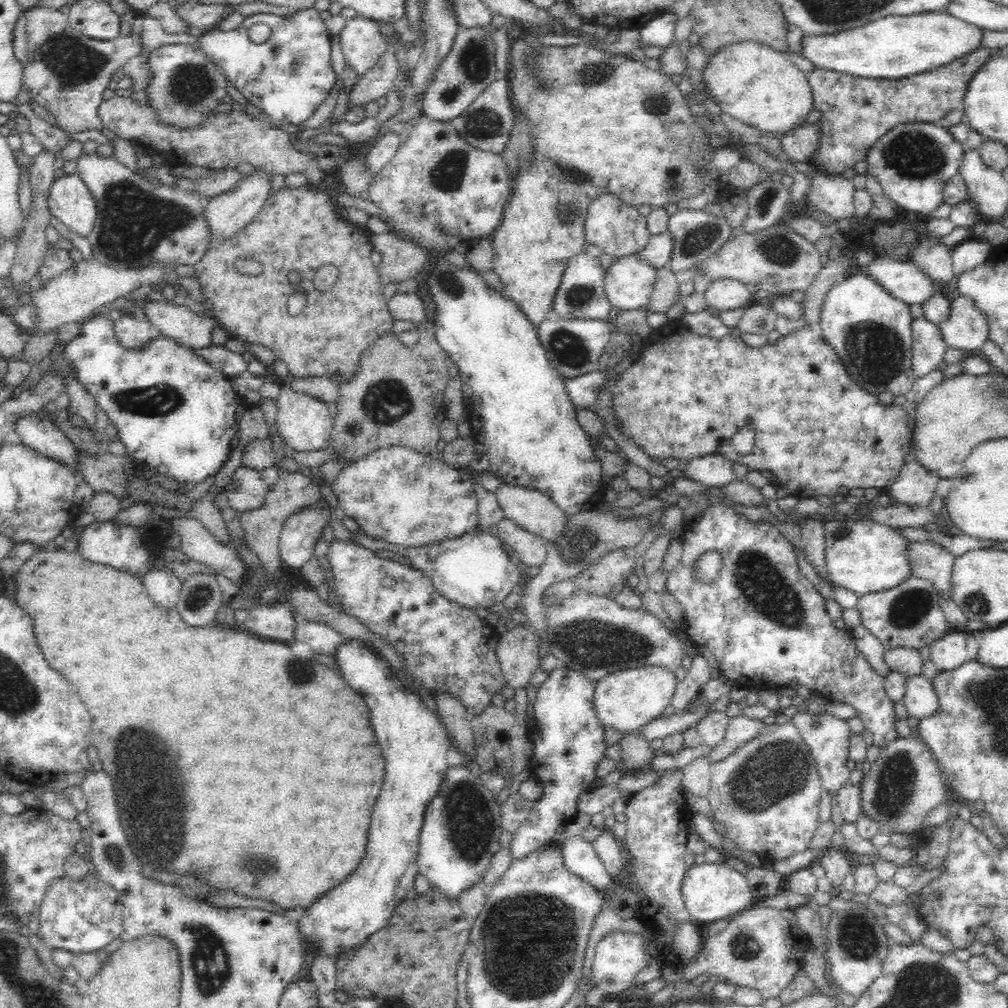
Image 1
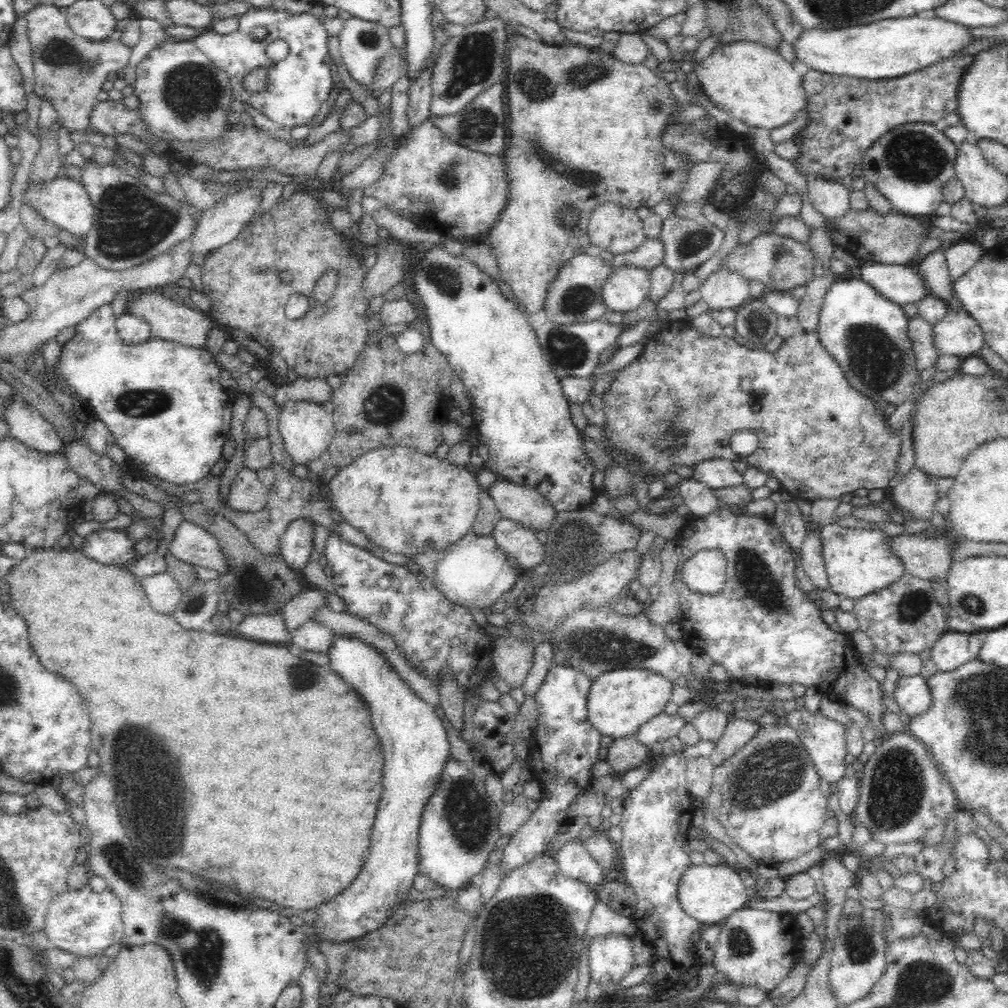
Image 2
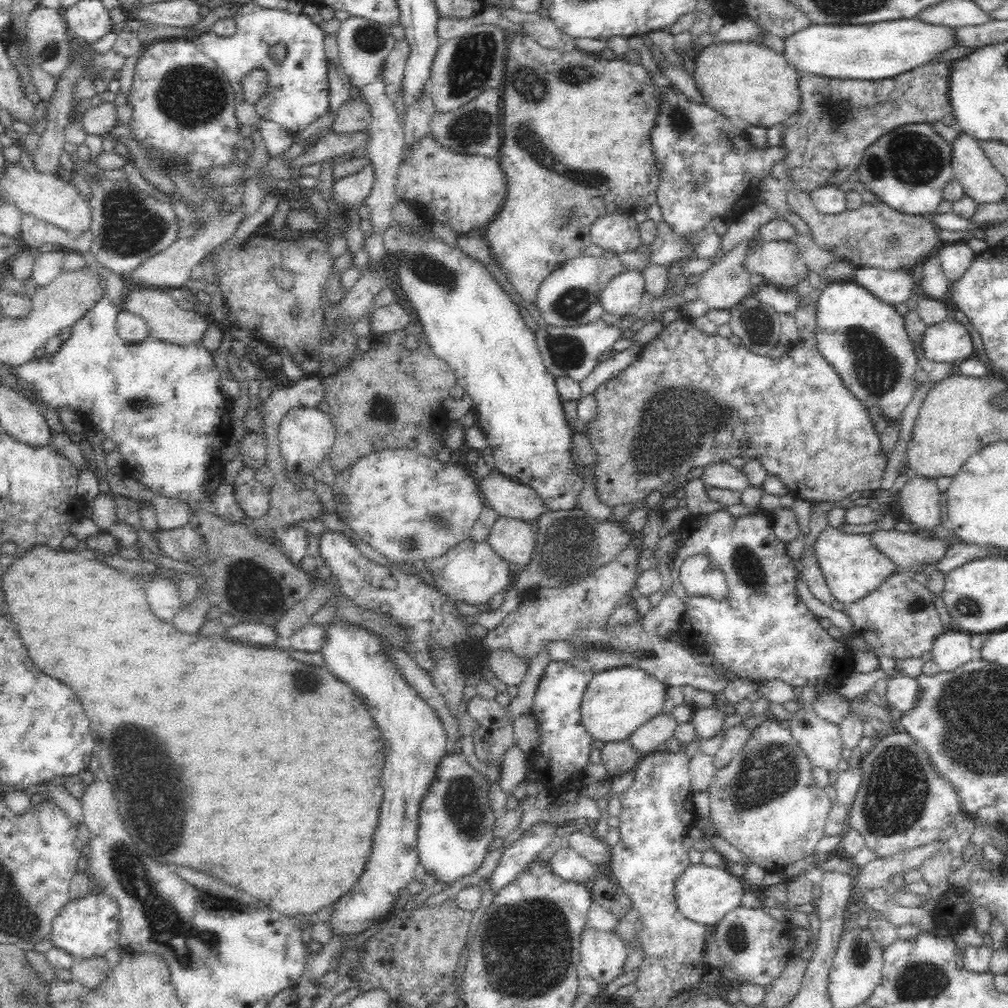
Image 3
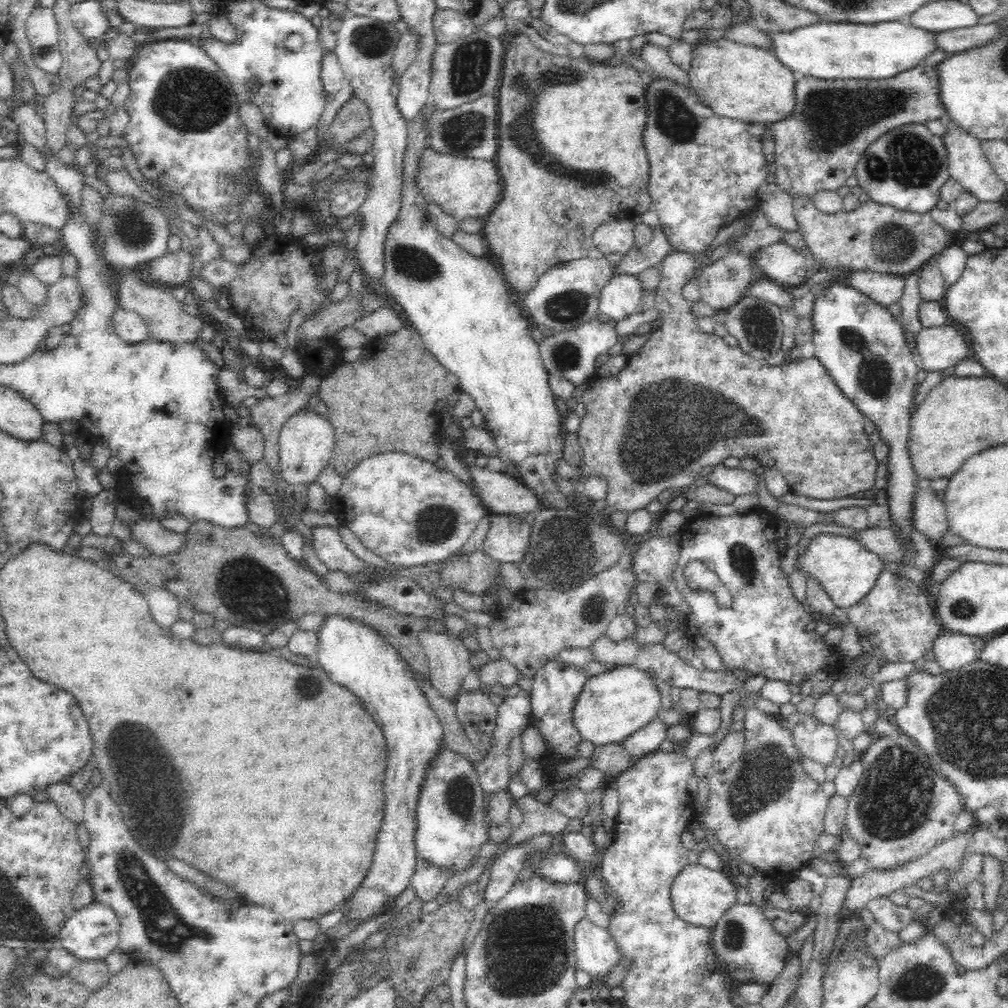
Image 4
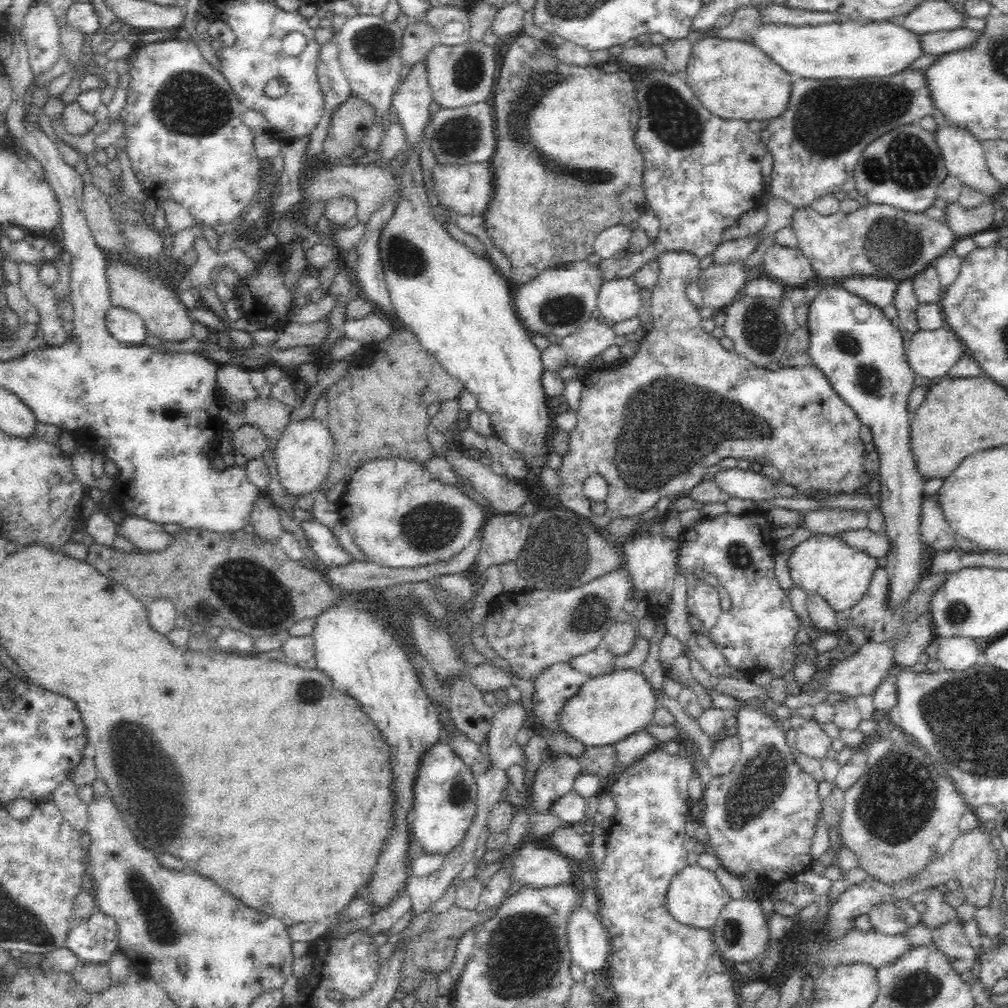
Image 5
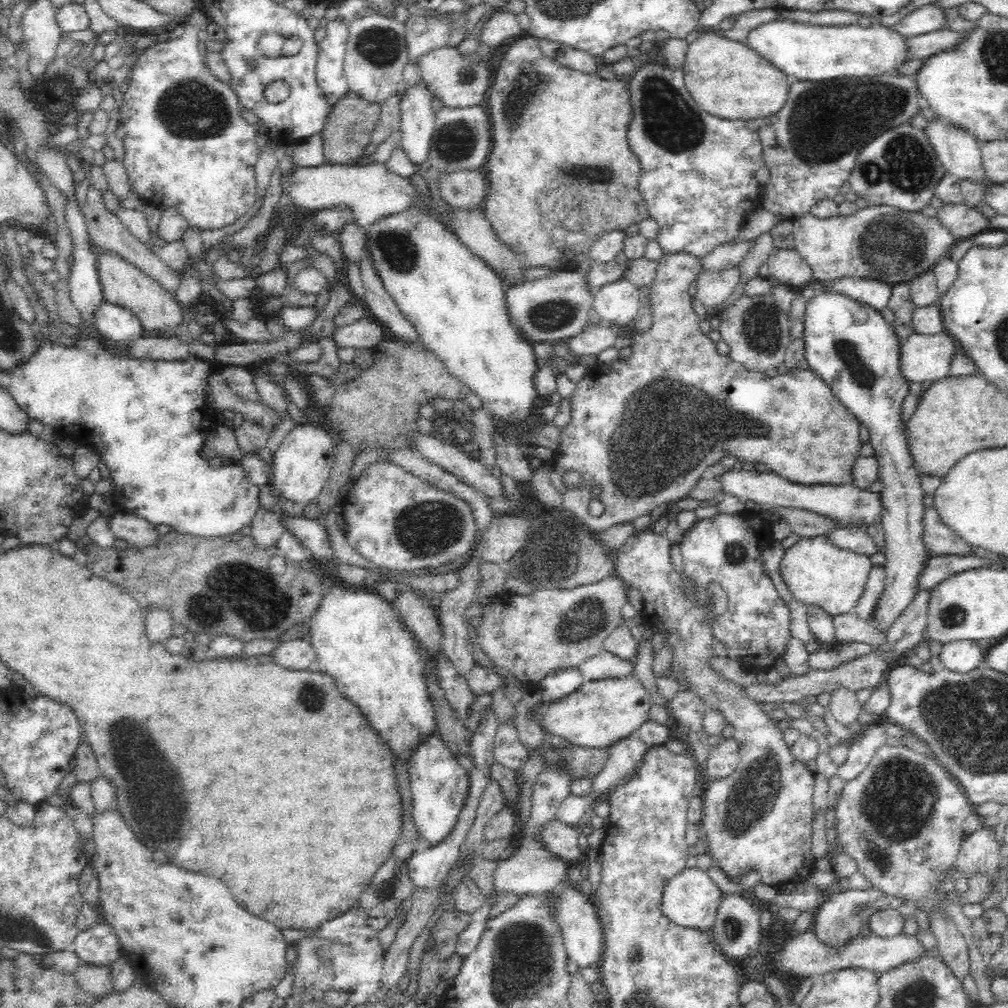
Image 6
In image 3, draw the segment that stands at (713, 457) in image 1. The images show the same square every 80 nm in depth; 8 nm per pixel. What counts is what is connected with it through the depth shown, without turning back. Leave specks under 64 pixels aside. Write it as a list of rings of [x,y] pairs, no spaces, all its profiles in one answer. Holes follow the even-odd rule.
[[[721,460],[707,464],[702,468],[700,479],[706,487],[742,492],[749,489],[749,479],[742,469],[735,468],[728,462]]]

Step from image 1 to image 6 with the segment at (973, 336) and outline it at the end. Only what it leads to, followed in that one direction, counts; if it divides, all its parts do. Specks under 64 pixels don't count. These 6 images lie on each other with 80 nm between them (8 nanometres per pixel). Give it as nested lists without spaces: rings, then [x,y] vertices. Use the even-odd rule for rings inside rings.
[[[946,330],[937,333],[913,332],[901,342],[902,373],[912,383],[928,385],[948,376],[952,358],[959,351],[957,340]]]

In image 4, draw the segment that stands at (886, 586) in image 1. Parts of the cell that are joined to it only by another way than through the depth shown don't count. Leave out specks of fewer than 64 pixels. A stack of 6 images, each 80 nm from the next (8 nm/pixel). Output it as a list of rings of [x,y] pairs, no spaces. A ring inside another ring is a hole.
[[[818,534],[811,540],[806,554],[798,557],[797,562],[802,565],[804,574],[812,573],[822,583],[835,607],[845,610],[858,604],[874,588],[876,580],[884,571],[882,557],[867,550],[862,540],[836,534]]]

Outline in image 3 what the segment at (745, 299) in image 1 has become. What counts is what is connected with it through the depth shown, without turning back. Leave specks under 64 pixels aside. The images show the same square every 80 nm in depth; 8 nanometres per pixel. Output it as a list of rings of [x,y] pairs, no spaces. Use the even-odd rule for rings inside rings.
[[[752,238],[742,239],[736,246],[733,246],[732,250],[721,256],[718,262],[715,262],[708,270],[701,274],[702,277],[695,286],[699,298],[706,302],[708,308],[728,311],[737,304],[740,304],[744,298],[753,295],[755,289],[749,282],[751,276],[742,269],[741,265],[741,260],[752,241]]]

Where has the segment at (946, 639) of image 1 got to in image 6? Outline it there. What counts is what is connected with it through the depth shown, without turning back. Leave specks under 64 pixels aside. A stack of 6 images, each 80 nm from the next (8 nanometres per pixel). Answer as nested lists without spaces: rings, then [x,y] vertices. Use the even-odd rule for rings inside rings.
[[[970,639],[951,640],[942,643],[937,665],[954,672],[965,673],[976,668],[984,658],[984,651]]]

